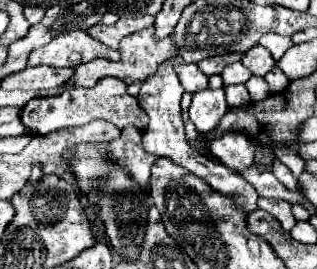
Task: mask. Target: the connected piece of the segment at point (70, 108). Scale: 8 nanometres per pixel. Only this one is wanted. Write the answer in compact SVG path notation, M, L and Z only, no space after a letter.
M103 78L93 88L73 88L73 90L65 90L59 96L33 98L21 110L21 122L33 134L49 134L49 132L59 130L59 128L83 126L83 124L97 120L97 118L107 120L107 122L115 124L117 128L135 126L139 130L145 130L145 126L149 122L147 114L141 110L139 102L137 102L137 98L127 92L127 84L117 80L117 78Z

